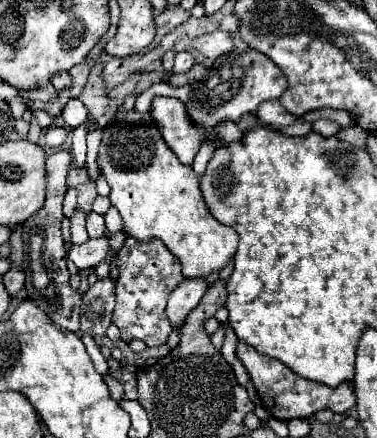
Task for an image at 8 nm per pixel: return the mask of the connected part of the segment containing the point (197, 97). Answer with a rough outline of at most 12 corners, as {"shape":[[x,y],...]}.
{"shape":[[257,50],[219,56],[205,80],[159,82],[211,132],[279,98],[287,78]]}

